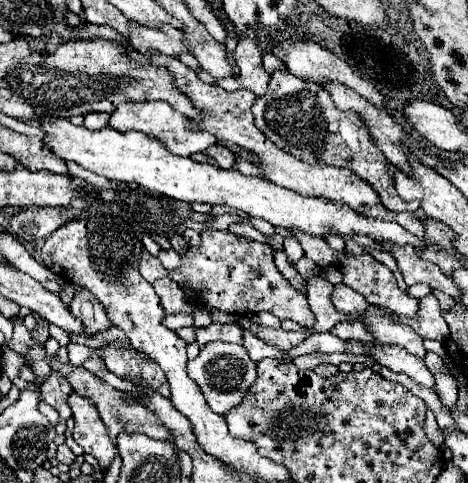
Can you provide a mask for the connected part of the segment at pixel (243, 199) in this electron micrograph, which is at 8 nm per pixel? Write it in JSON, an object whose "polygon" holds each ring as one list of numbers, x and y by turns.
{"polygon":[[40,119,42,129,48,133,44,139,46,147,54,151,60,159,74,161,84,169,104,175,118,183,136,183,156,195,164,195,170,199,186,201,186,203,210,203,210,205,230,205,246,213,248,217,260,217,270,221,274,227,282,229,300,229,312,237,326,237,326,235,366,235,376,243,394,243,394,245,412,245,416,249,426,247,424,241,416,239,408,231,404,231,398,223,386,223,380,219,368,219,350,207,340,207,336,203,328,203,326,199,304,197,292,189,278,187,276,183,264,177,248,177,240,171,222,169,212,163,198,163,190,157,180,157,156,139,144,133,128,131,120,133,114,129,100,129,90,131,86,127,76,127,68,119]]}

